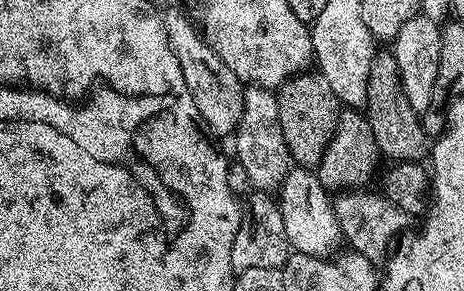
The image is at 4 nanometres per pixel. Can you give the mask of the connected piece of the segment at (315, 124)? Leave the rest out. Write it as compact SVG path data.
M318 72L293 74L289 81L278 87L277 97L281 136L285 136L292 163L295 166L318 167L319 161L323 159L323 149L327 147L339 122L339 97L333 88L329 88L329 80L325 80L325 76Z

